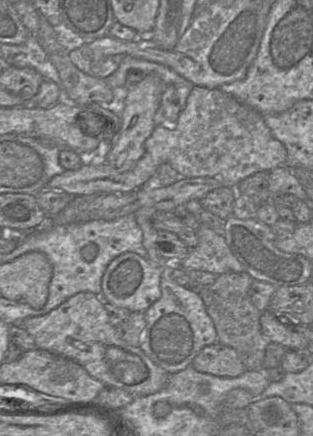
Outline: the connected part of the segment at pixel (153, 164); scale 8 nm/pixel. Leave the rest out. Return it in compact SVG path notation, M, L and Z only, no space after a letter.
M193 86L192 90L187 98L185 106L181 108L177 122L173 125L158 125L155 127L151 136L146 140L144 144L144 152L136 165L129 171L120 172L107 163L85 163L76 170L65 170L62 174L54 176L47 184L49 189L60 190L66 192L72 197L87 196L96 194L110 194L110 193L129 193L141 186L143 186L158 170L162 164L169 164L174 168L180 176L183 178L197 178L197 177L213 177L223 183L223 187L230 187L236 189L237 185L248 176L251 176L257 172L270 172L273 169L283 166L287 159L287 151L284 145L275 139L270 129L264 123L263 117L257 111L239 102L232 96L222 92L220 89L209 89L202 86Z

